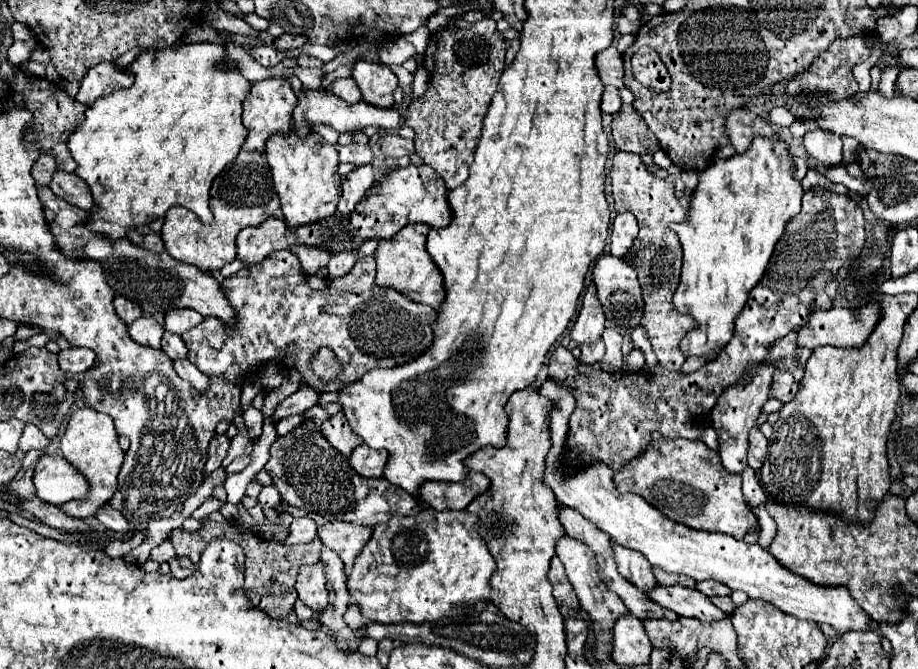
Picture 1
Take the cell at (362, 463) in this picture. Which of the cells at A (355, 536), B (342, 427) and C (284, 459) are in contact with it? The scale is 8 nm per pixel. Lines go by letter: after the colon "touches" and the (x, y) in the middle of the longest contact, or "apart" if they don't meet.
A: apart
B: touches (353, 449)
C: touches (361, 474)

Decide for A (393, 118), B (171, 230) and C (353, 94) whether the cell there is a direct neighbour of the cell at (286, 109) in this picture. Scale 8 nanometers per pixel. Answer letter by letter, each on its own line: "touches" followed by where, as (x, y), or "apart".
A: touches (293, 108)
B: touches (254, 150)
C: apart

